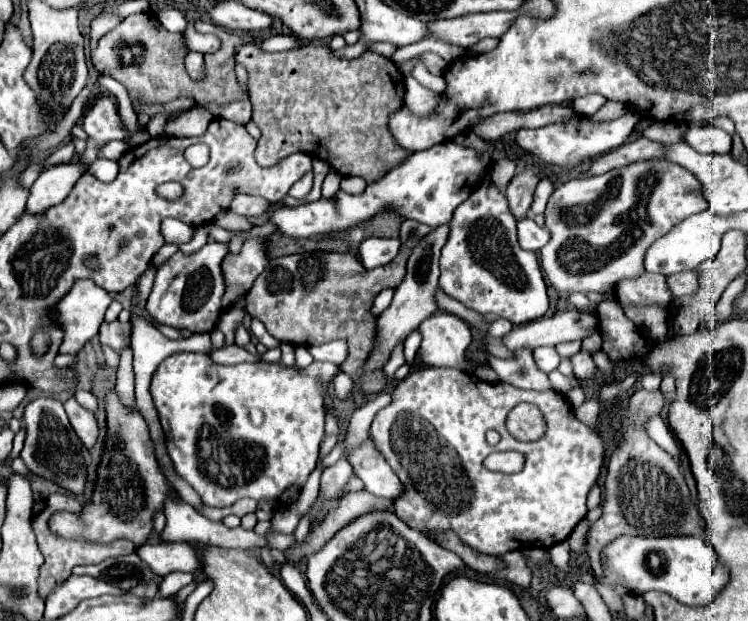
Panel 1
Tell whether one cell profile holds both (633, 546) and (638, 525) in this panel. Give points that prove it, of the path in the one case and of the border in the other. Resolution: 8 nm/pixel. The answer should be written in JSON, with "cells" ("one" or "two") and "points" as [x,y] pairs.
{"cells":"two","points":[[601,554],[610,543],[614,542],[614,539],[624,535],[647,538],[693,536]]}

